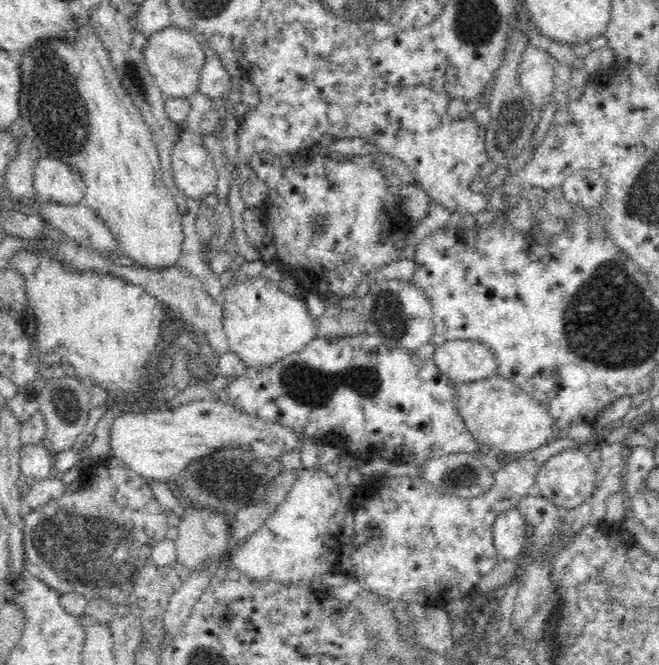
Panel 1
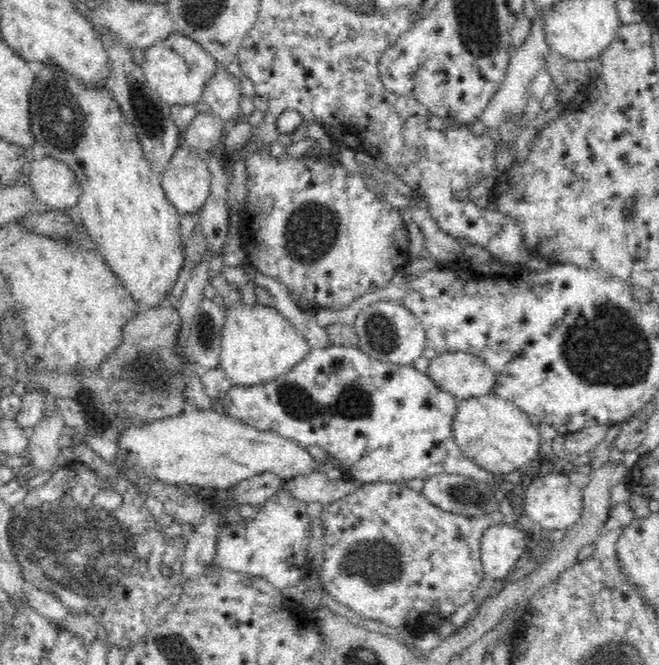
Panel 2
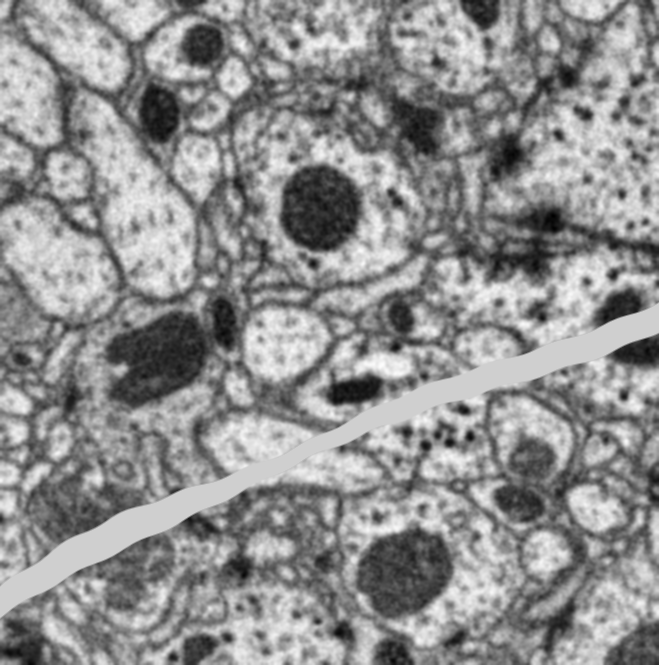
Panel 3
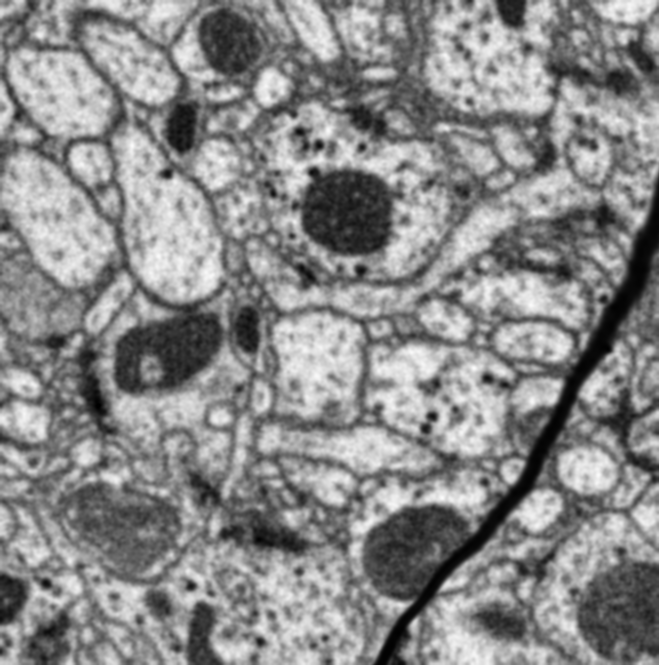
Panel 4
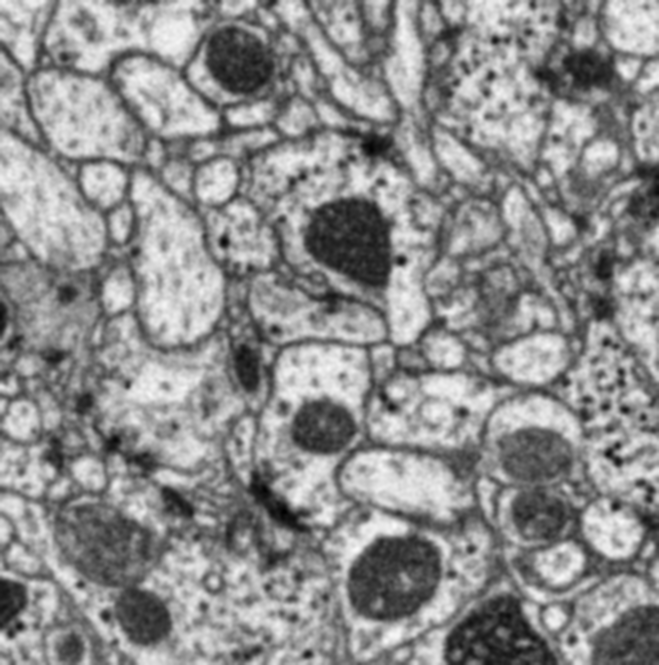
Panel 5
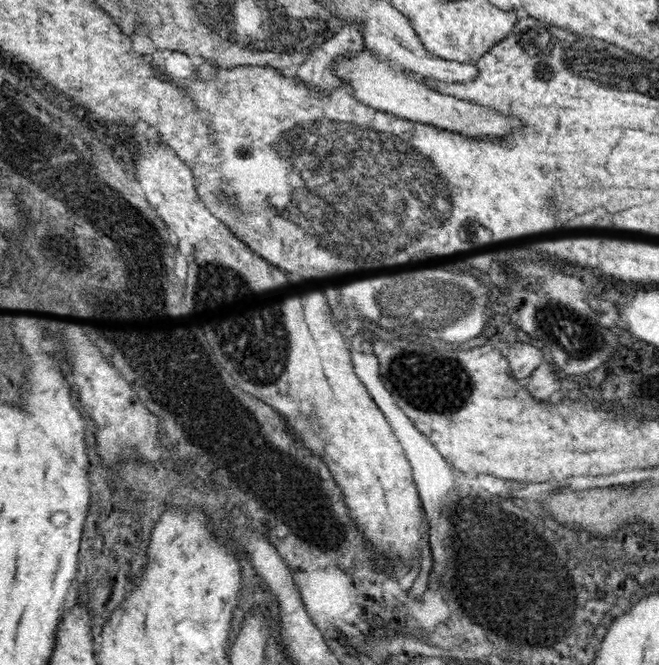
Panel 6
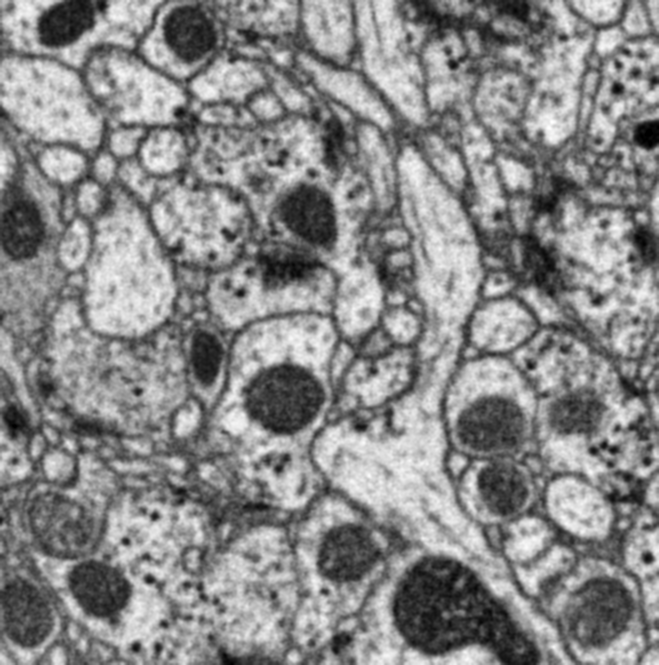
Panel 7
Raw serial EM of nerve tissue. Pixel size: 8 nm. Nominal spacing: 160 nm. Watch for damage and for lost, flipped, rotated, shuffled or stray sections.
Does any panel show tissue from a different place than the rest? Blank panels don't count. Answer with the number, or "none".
6

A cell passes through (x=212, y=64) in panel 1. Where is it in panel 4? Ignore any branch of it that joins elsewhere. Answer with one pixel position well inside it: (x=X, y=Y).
(x=273, y=91)

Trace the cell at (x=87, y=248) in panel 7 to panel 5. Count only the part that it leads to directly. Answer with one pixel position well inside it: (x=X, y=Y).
(x=119, y=292)

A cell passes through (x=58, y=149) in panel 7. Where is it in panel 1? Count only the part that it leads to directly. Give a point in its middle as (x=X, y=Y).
(x=56, y=183)

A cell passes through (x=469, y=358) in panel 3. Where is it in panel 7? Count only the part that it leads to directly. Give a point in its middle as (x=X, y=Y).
(x=499, y=327)

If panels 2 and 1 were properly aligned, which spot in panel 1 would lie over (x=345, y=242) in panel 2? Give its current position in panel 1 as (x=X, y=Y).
(x=357, y=232)

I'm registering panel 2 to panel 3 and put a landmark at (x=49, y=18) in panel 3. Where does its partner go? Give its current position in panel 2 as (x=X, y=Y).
(x=51, y=32)

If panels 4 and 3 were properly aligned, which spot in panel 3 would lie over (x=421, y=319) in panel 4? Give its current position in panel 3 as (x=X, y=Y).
(x=400, y=326)

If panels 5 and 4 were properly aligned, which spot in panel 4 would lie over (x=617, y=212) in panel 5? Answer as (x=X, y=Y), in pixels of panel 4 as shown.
(x=635, y=188)

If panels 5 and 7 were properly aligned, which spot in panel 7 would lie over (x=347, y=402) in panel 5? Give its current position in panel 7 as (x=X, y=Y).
(x=298, y=373)

